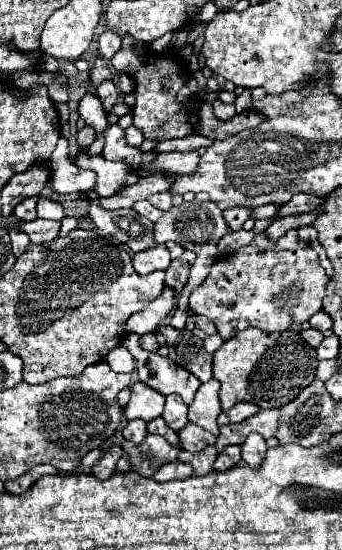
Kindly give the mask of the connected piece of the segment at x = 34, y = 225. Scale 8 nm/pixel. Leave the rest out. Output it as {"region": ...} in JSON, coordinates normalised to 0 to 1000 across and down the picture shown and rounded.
{"region":[[[99,398],[58,405],[58,420],[82,427],[94,442],[140,442],[152,438],[175,420],[175,402],[140,402],[140,398]]]}

